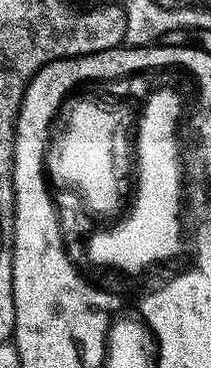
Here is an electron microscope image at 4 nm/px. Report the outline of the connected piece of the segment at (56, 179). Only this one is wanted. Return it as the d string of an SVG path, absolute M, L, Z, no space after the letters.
M127 68L127 72L115 72L115 76L82 76L80 80L75 80L75 84L71 84L71 88L67 88L67 92L63 92L63 96L59 96L59 104L55 104L55 112L51 112L50 118L47 120L46 126L43 128L43 156L39 156L39 180L43 180L43 196L47 196L47 204L51 204L51 216L55 216L55 232L59 232L59 240L71 238L73 232L85 232L81 236L77 236L81 242L91 242L87 238L87 234L97 227L97 214L90 205L90 201L86 201L80 187L75 185L74 180L66 180L60 176L54 175L51 169L51 151L55 144L60 142L63 130L67 128L67 119L65 114L71 109L71 101L82 96L95 96L97 102L102 104L122 105L123 86L129 83L131 74L135 72L135 68Z

